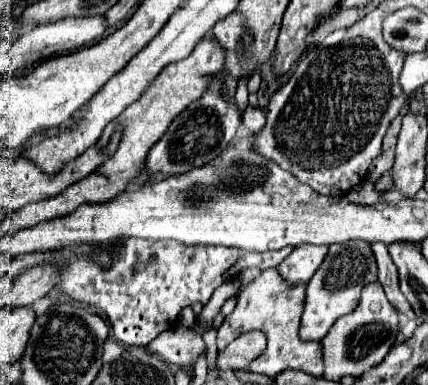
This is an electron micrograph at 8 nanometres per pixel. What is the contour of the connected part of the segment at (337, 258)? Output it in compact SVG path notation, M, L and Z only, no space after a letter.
M349 240L343 244L331 244L323 264L313 274L313 278L307 282L299 338L305 342L311 342L311 340L319 342L339 316L345 316L347 312L355 310L355 306L359 304L361 288L375 278L377 278L375 258L373 258L367 242Z

